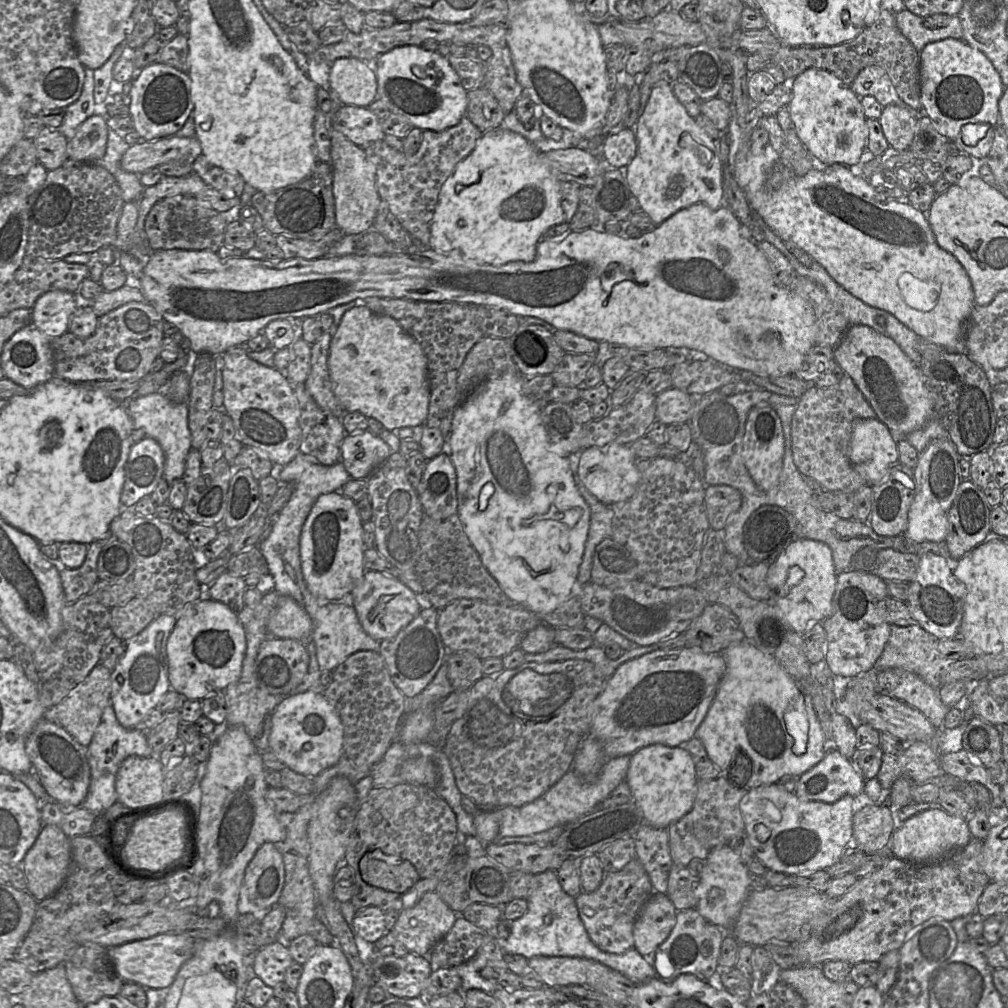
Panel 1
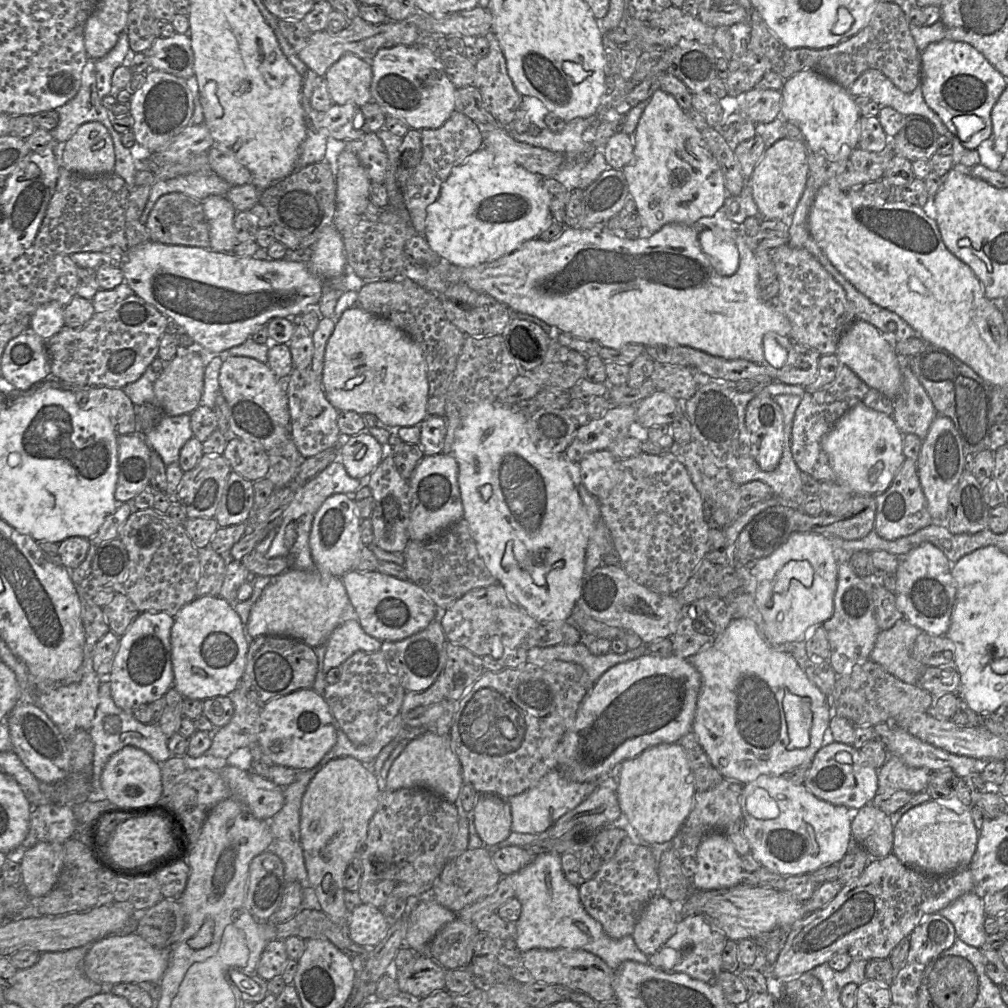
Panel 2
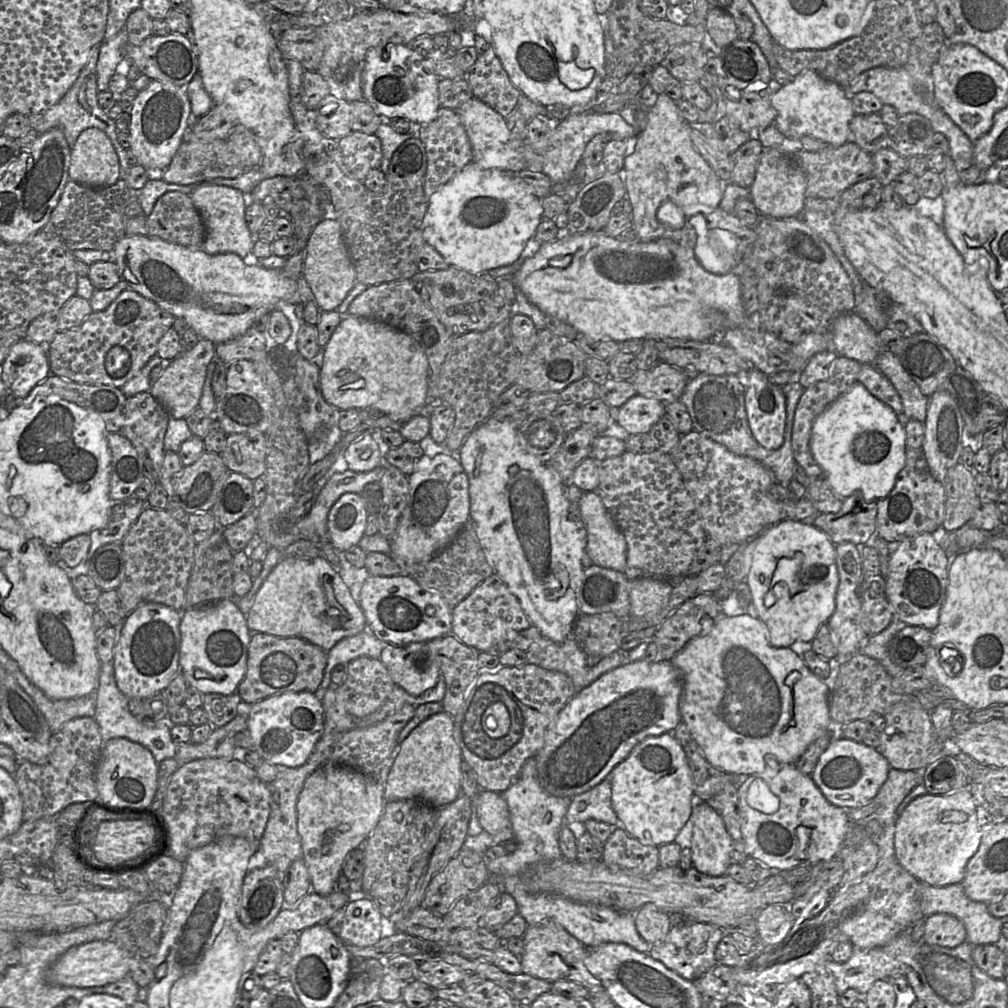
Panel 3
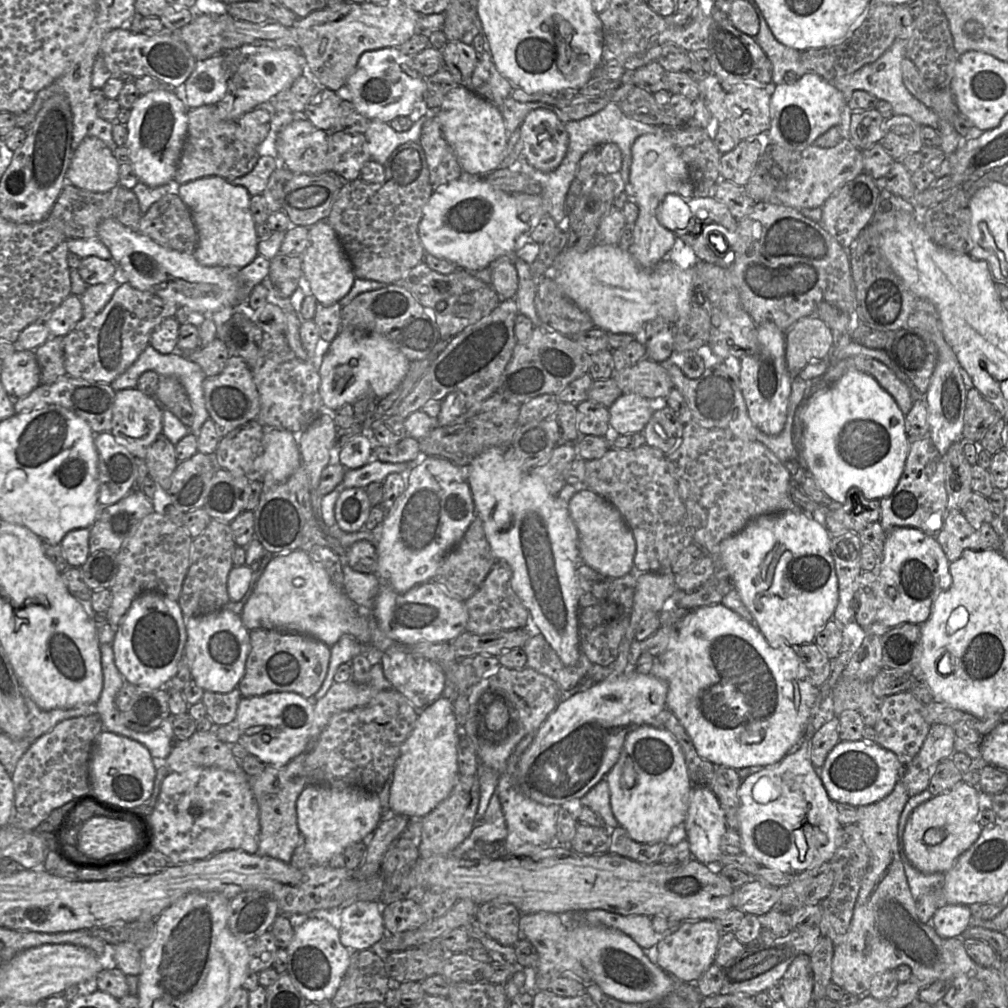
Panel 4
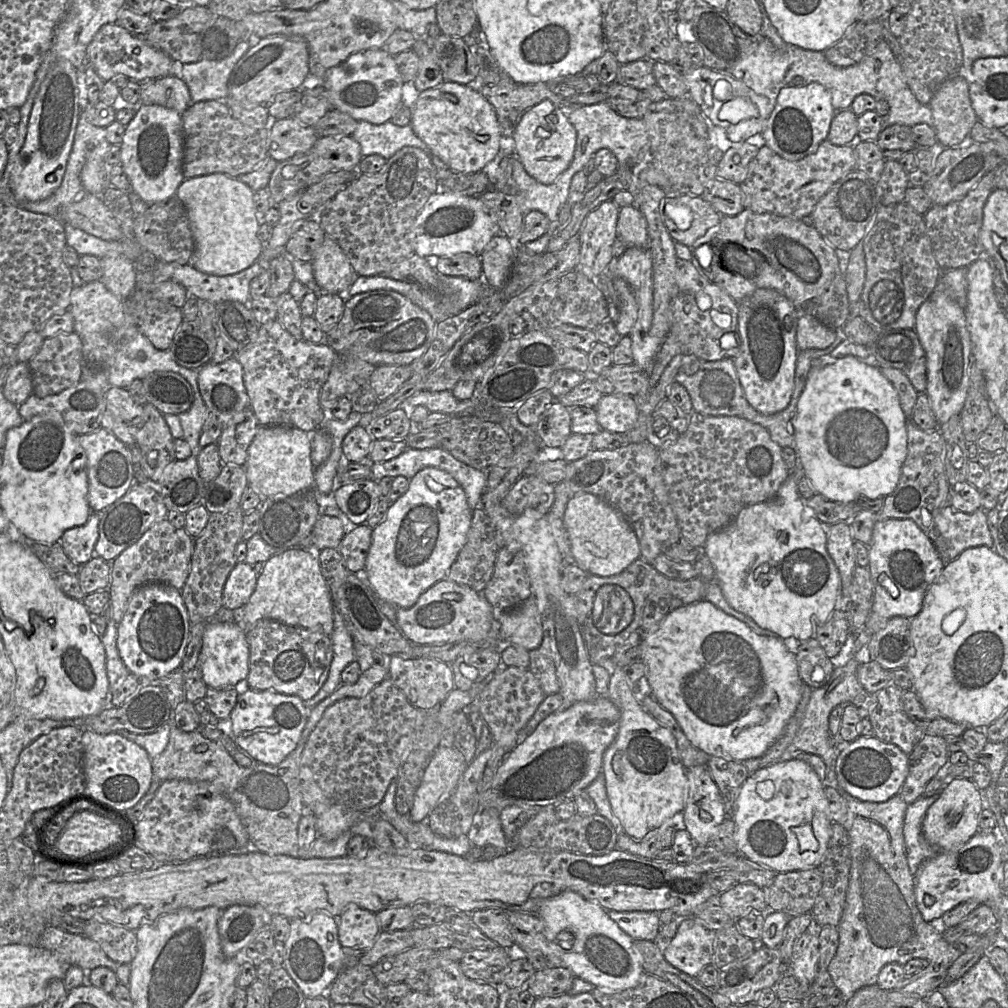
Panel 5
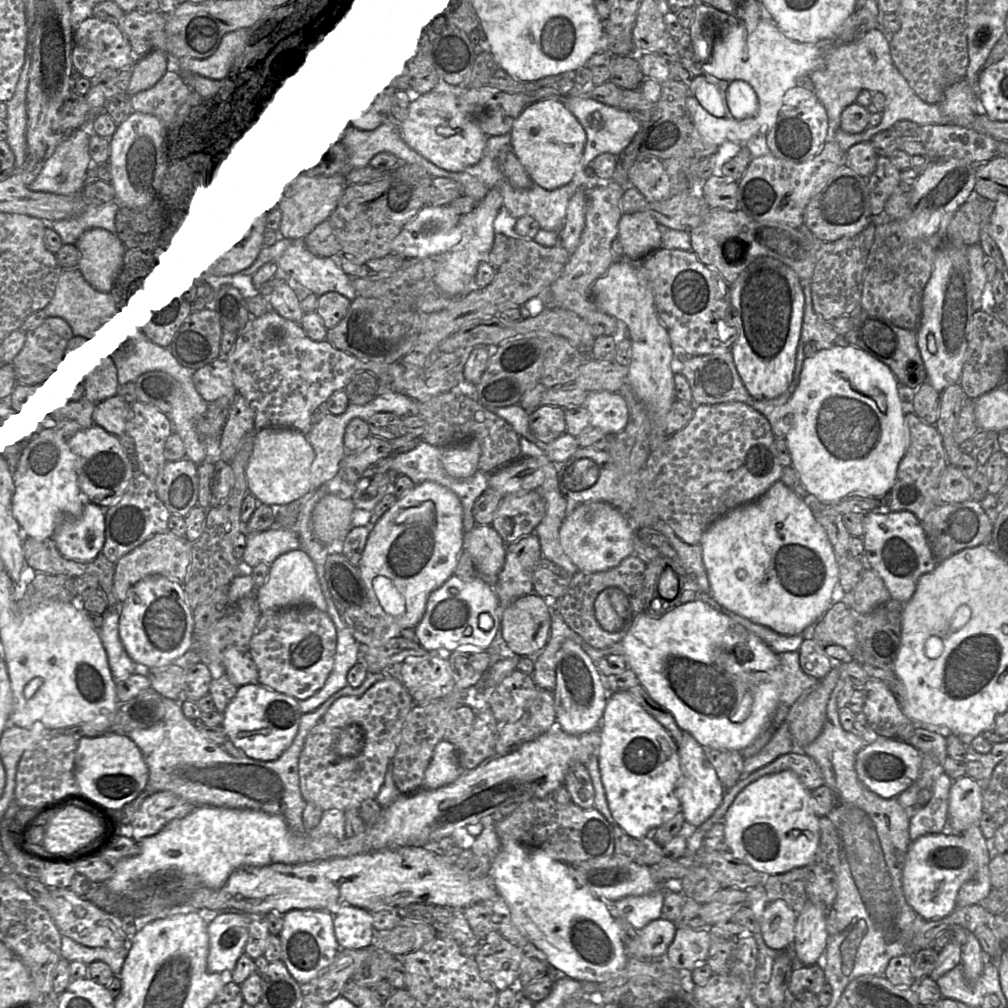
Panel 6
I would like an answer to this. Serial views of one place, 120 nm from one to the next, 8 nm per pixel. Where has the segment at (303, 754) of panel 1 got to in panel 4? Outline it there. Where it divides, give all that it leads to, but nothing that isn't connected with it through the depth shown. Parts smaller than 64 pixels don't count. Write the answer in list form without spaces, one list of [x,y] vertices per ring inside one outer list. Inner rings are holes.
[[[270,692],[260,696],[241,697],[235,718],[240,732],[238,743],[265,765],[281,767],[306,747],[313,721],[313,701],[293,692]]]

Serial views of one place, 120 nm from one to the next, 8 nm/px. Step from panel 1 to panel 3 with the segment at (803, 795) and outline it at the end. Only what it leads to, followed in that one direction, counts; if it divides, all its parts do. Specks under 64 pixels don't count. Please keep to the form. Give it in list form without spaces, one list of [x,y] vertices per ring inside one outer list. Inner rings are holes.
[[[833,739],[811,775],[825,798],[841,808],[858,808],[873,801],[888,778],[890,765],[878,750],[850,739]]]

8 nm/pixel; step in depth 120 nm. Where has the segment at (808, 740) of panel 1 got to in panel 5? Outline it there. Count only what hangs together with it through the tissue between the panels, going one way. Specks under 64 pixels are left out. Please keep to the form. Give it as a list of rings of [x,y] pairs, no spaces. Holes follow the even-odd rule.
[[[703,599],[670,611],[652,633],[643,636],[639,645],[642,650],[642,662],[646,666],[646,679],[651,696],[674,716],[693,747],[709,756],[740,762],[762,756],[782,734],[800,702],[804,682],[799,675],[796,655],[788,650],[783,640],[777,636],[757,634],[747,624],[707,600]]]

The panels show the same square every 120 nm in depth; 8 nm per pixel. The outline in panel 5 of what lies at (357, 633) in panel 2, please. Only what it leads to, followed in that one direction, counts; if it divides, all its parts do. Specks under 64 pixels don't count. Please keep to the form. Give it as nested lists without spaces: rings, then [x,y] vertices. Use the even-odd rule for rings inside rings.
[[[332,598],[331,602],[333,609],[333,632],[330,637],[333,658],[328,677],[321,689],[311,699],[304,701],[308,708],[313,708],[317,703],[335,691],[342,683],[341,673],[343,669],[355,660],[353,638],[347,631],[338,609],[334,606]]]

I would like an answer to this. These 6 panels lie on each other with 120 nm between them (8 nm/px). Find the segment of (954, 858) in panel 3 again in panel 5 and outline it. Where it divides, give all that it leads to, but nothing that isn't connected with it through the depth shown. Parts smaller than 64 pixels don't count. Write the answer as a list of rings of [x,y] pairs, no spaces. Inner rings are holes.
[[[954,778],[928,808],[922,823],[923,835],[930,845],[940,851],[959,849],[979,832],[981,812],[982,798],[974,782],[969,779]]]

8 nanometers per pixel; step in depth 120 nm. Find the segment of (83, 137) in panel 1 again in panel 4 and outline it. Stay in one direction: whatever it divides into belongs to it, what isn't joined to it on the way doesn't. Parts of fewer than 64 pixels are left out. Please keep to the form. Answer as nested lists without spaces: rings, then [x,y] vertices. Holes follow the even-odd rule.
[[[85,137],[72,154],[66,184],[90,192],[108,192],[119,185],[119,166],[102,140]]]

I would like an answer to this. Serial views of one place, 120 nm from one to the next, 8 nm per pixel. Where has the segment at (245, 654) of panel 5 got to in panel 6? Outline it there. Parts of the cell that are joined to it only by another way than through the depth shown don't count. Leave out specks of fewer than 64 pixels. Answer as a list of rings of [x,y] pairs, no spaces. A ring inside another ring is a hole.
[[[234,646],[227,647],[222,654],[221,666],[229,681],[236,687],[248,683],[258,683],[258,670],[247,651]]]

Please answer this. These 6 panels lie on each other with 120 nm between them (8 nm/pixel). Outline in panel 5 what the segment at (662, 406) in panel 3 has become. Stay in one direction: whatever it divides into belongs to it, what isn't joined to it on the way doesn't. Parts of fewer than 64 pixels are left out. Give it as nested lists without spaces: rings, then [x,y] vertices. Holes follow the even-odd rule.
[[[625,394],[602,395],[595,410],[602,430],[614,433],[627,433],[634,428],[638,418],[633,397]]]

